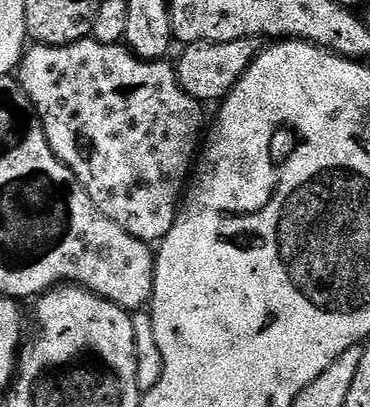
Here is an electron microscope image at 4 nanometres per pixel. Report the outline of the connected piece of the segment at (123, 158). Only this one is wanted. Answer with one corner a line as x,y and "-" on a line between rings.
93,36
88,38
81,38
76,44
68,44
67,46
39,46
37,44
31,45
29,49
22,55
22,61
16,70
16,77
18,82
24,88
24,92
28,96
28,100
34,105
34,111
38,114
38,119
42,122
42,127
46,133
46,139
48,144
52,148
52,152
60,159
63,164
76,176
76,180
81,184
82,187
88,192
88,196
92,196
92,204
98,209
98,211
104,215
108,220
112,220
118,225
124,232
128,232
134,238
138,238
140,241
147,244
158,244
161,243
162,239
165,238
168,231
172,228
172,224
178,218
178,207
180,205
180,199
184,194
184,187
188,182
188,175
191,173
192,167
196,162
196,155
200,150
200,139
204,134
204,126
202,130
202,110
204,110
203,103
196,101
192,96
188,96
188,92
184,92
184,88
180,84
178,79
177,69
173,65
169,66
169,61
159,60
156,62
145,62
142,58
136,58
125,45
119,44
113,46
112,44
100,44

